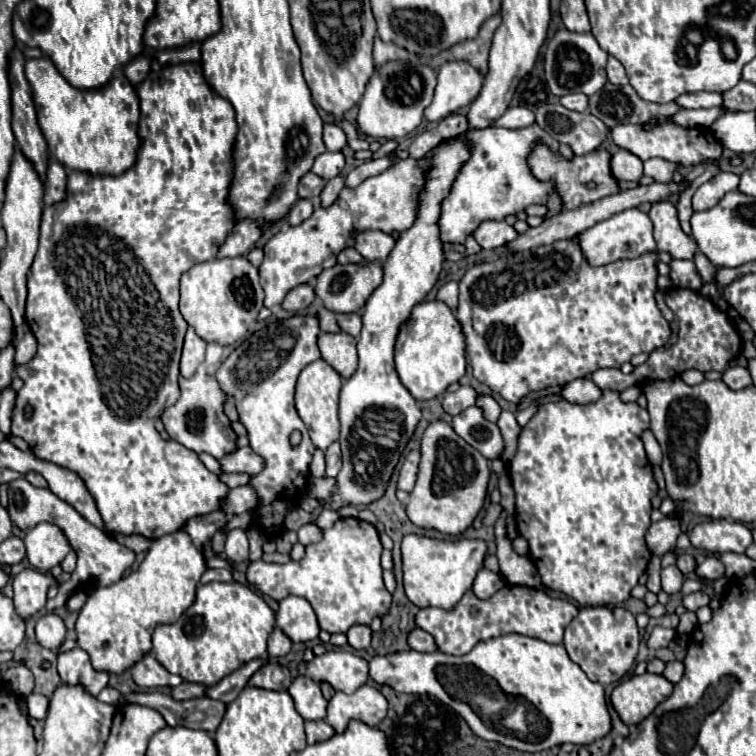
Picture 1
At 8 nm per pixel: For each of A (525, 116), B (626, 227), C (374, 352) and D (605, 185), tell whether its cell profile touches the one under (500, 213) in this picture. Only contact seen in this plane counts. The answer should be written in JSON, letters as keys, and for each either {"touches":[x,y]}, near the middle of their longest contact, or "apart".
{"A":{"touches":[512,128]},"B":"apart","C":{"touches":[450,188]},"D":{"touches":[530,166]}}

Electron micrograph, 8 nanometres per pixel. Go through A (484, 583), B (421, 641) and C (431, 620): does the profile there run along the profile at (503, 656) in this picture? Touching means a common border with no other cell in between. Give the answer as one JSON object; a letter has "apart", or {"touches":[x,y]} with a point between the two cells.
{"A":"apart","B":{"touches":[423,652]},"C":{"touches":[498,636]}}

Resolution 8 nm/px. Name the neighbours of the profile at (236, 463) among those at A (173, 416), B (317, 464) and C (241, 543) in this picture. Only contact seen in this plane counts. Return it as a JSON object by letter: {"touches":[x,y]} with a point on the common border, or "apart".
{"A":{"touches":[228,452]},"B":"apart","C":"apart"}

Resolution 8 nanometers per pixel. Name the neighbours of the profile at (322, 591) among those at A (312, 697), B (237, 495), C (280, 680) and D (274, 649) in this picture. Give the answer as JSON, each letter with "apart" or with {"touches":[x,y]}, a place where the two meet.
{"A":"apart","B":"apart","C":"apart","D":"apart"}

